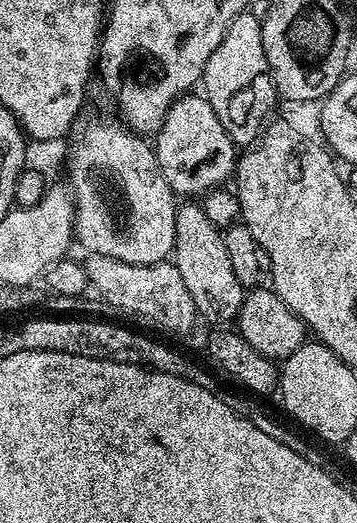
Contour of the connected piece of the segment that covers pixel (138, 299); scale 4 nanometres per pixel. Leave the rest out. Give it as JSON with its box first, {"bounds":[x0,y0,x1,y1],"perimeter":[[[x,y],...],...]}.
{"bounds":[82,253,197,332],"perimeter":[[[90,253],[82,261],[83,269],[87,272],[87,283],[92,289],[103,295],[103,300],[111,308],[124,312],[127,316],[136,316],[155,328],[164,328],[167,332],[187,332],[197,321],[195,303],[189,298],[189,289],[185,287],[185,281],[181,279],[181,270],[173,262],[161,264],[130,264],[129,262],[117,262],[117,258],[105,258],[105,254]]]}

